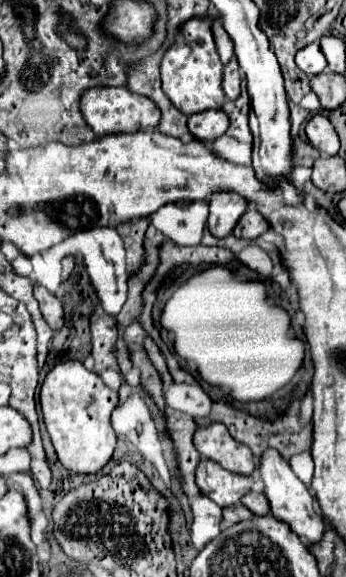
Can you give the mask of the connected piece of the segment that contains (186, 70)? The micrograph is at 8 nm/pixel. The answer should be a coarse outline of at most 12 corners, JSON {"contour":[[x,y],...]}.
{"contour":[[191,18],[161,60],[185,116],[225,102],[211,24]]}

